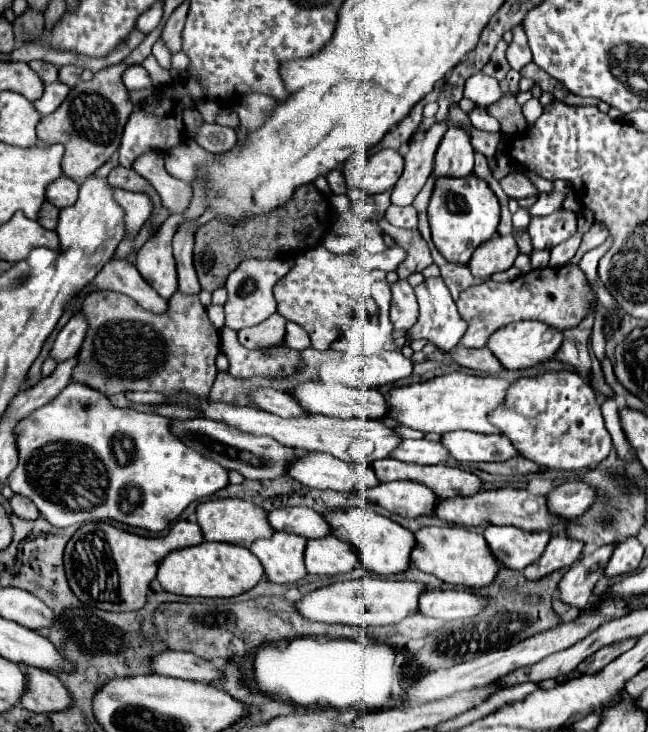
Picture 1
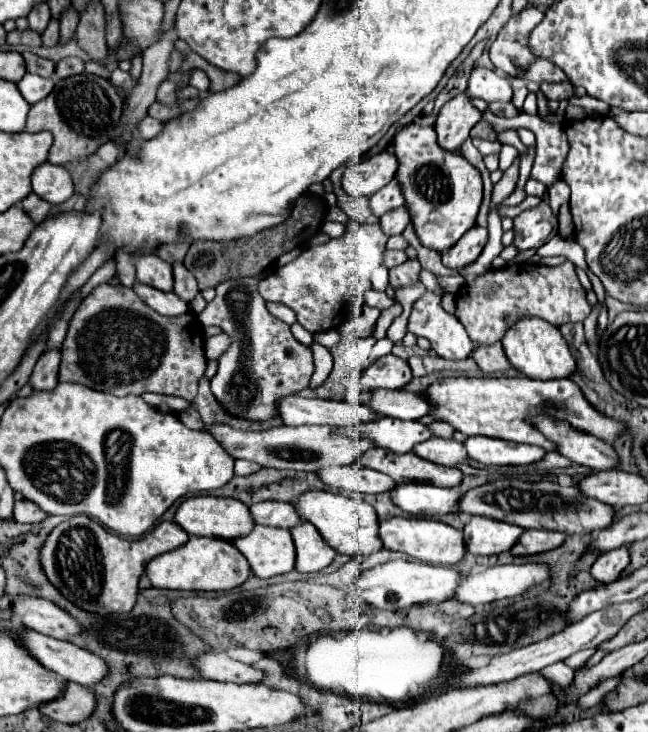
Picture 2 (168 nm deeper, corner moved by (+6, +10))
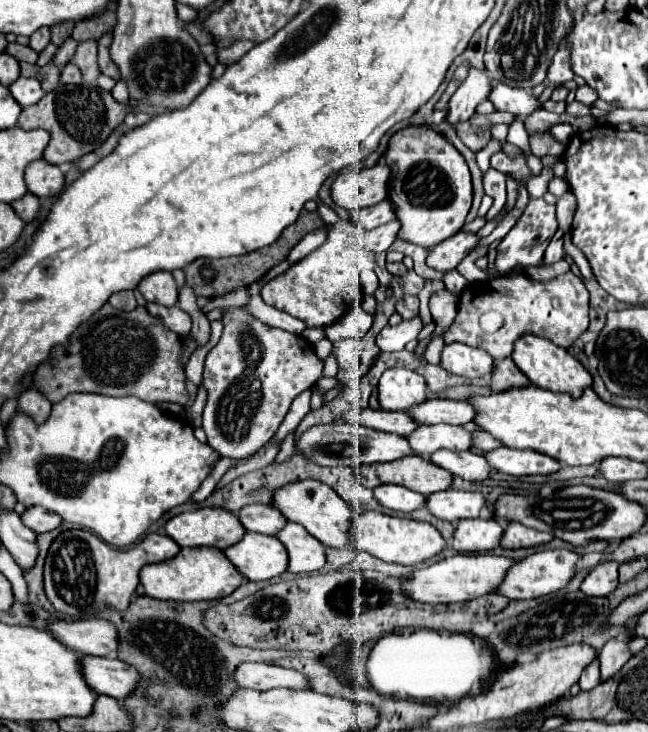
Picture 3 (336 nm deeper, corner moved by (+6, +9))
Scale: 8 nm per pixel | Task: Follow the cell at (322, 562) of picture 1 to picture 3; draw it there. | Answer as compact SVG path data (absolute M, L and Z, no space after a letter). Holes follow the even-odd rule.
M286 523L284 529L276 535L288 549L290 563L288 571L292 573L312 573L320 571L326 563L326 547L314 539L302 525Z

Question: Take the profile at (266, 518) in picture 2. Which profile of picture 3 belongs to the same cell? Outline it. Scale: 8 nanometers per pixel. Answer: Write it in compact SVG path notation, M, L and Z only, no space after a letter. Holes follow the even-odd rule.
M274 505L242 507L242 511L238 513L238 519L246 527L246 531L256 531L264 535L276 535L288 523L286 517L280 515L280 511Z

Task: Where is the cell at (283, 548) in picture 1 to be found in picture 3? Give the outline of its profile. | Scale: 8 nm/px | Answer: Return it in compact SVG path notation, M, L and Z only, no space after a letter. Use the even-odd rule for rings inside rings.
M246 533L242 541L228 547L226 557L250 581L266 581L286 571L288 551L278 537Z

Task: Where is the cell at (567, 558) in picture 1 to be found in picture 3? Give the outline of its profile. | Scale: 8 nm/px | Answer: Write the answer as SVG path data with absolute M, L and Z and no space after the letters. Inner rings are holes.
M508 523L506 531L502 535L502 543L500 545L504 549L522 549L522 547L544 545L544 543L550 543L552 539L554 539L554 535L550 535L550 533L524 527L520 523Z

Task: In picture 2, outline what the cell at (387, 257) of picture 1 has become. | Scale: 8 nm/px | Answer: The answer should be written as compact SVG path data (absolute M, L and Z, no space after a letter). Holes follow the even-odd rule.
M386 250L384 256L382 256L382 264L386 268L394 268L394 266L400 266L402 262L406 262L406 252L404 250Z

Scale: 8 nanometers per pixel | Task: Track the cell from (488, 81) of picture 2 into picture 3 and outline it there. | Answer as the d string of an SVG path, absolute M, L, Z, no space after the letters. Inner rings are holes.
M504 83L492 85L492 89L488 93L488 101L492 101L492 105L498 111L510 111L520 117L528 117L530 113L540 109L540 103L536 101L536 97L530 91L512 89L512 87L506 87Z

